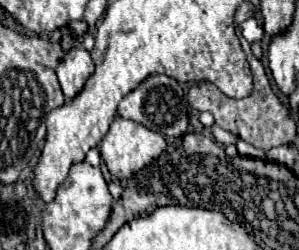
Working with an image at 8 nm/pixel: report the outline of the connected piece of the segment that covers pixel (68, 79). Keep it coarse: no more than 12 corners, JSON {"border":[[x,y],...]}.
{"border":[[72,47],[56,73],[66,101],[94,73],[90,53]]}

